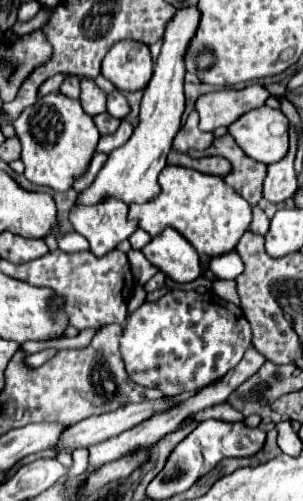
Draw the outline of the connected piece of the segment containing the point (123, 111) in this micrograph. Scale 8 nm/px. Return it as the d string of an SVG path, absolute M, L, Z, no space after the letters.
M113 91L109 97L107 97L107 111L117 117L117 119L125 119L131 111L129 107L129 101L127 97L121 93L121 91Z

